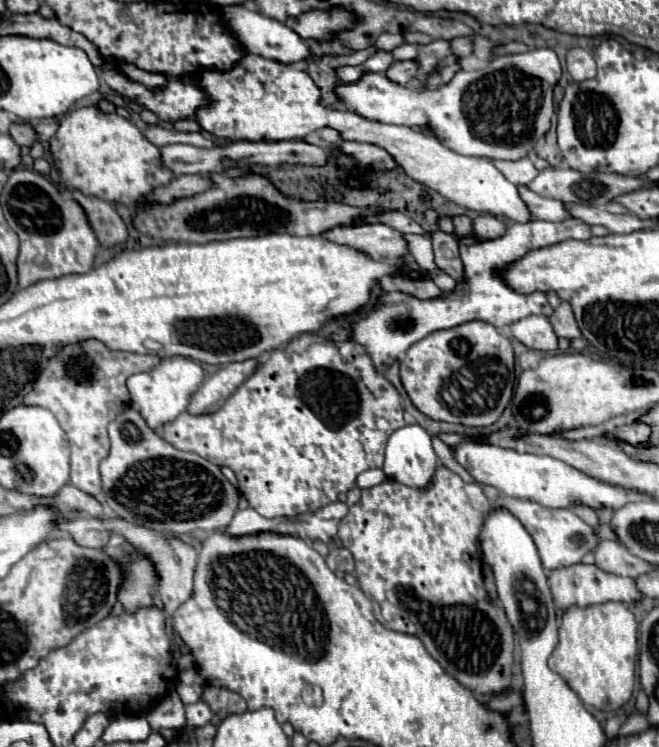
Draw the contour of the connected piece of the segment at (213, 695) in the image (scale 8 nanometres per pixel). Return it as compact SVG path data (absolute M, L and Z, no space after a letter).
M207 686L203 690L203 698L201 700L219 718L227 718L231 714L241 714L241 712L247 710L247 704L245 704L245 700L241 700L241 696L237 696L235 692L225 690L225 688L217 688L217 686Z

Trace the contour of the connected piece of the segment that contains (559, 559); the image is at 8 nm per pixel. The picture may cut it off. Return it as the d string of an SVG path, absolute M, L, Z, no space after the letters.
M497 498L493 510L499 510L499 508L505 508L509 510L523 526L525 530L531 534L535 546L537 546L537 552L541 556L541 564L547 568L547 570L553 570L553 568L565 568L565 566L573 566L577 562L581 562L581 558L589 552L589 550L595 550L597 544L599 544L599 536L593 532L591 526L587 526L579 516L573 514L573 510L569 508L547 508L547 506L541 506L537 502L531 502L531 500L521 500L521 498Z

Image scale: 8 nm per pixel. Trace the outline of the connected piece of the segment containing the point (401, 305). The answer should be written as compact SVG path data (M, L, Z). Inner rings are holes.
M571 218L565 220L565 224L553 224L543 220L533 220L529 224L507 224L505 236L493 240L481 240L471 246L459 244L465 282L457 282L455 290L443 292L441 296L431 300L419 300L405 292L387 292L379 296L377 306L367 316L353 320L351 340L365 346L365 350L373 360L373 366L377 368L377 372L383 374L397 358L401 358L407 352L409 346L423 340L431 332L455 328L471 320L483 320L493 324L495 328L501 328L531 314L551 316L553 308L549 306L543 292L519 294L507 286L501 274L495 272L503 272L509 264L521 260L531 250L547 248L565 240L589 240L589 238L591 238L589 226L577 218ZM409 328L413 328L413 332L409 332Z

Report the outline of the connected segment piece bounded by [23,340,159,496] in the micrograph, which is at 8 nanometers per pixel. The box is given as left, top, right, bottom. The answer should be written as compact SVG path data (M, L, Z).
M85 340L81 344L67 344L59 350L33 390L25 396L25 404L47 408L55 414L67 434L71 446L71 484L89 492L101 494L99 462L109 454L107 424L129 406L129 392L125 380L131 374L151 370L159 362L157 356L143 356L133 352L109 352L99 340Z

